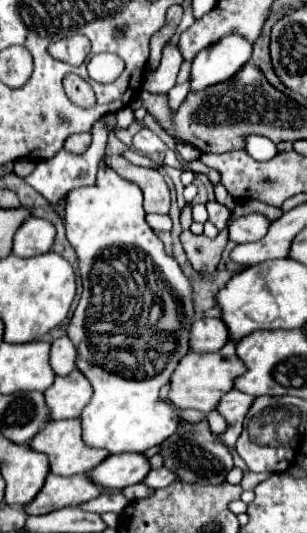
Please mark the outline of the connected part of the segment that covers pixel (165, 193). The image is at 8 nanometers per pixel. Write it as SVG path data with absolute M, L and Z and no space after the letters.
M122 155L106 157L106 163L124 179L134 181L144 193L144 211L146 213L168 213L170 209L170 191L164 183L164 177L158 169L144 169L132 165Z

